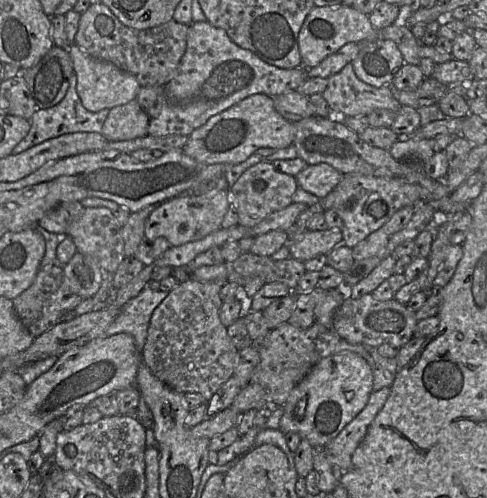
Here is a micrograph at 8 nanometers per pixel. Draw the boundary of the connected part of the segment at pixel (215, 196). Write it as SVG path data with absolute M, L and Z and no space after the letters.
M212 190L201 195L182 194L162 202L145 222L144 238L165 238L172 247L205 238L221 228L224 216L231 204L229 191Z

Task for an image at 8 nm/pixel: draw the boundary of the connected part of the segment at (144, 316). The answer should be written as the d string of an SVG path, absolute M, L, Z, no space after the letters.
M145 287L121 308L114 322L105 331L106 336L127 333L134 339L136 349L142 352L146 342L151 315L167 296L167 292Z

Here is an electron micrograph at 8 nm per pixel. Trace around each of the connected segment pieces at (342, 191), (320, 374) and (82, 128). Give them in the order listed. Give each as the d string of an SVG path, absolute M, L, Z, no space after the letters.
M362 174L343 175L338 185L325 198L322 199L324 210L334 210L343 220L343 242L347 247L353 248L364 240L369 234L386 224L399 209L414 206L420 200L416 184L409 183L404 177L375 177Z
M343 351L341 353L338 354L334 354L331 356L327 356L325 358L321 358L313 367L312 369L309 371L309 373L293 388L293 390L291 391L290 395L287 398L287 401L284 405L278 405L278 406L283 406L284 409L284 414L282 416L281 422L280 422L280 430L284 433L298 433L300 435L300 437L302 439L306 439L313 447L326 447L327 444L333 440L341 431L342 429L357 415L359 414L363 408L366 406L368 400L369 400L369 396L370 394L373 392L373 372L372 372L372 368L371 366L368 364L368 362L359 354L354 353L352 351Z
M73 73L69 77L69 88L64 98L55 106L47 109L37 109L32 115L30 129L27 135L14 147L13 155L19 154L29 148L38 145L46 140L59 137L64 134L76 132L101 133L102 126L109 114L110 109L103 109L98 112L90 112L83 105L77 93L77 77Z

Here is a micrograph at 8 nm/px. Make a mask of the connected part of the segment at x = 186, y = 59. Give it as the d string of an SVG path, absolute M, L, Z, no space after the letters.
M206 21L189 25L187 48L176 75L164 86L163 104L157 117L150 118L148 135L189 136L208 119L257 93L271 97L297 90L308 78L308 69L283 69L260 59L249 50L236 45L222 28Z

